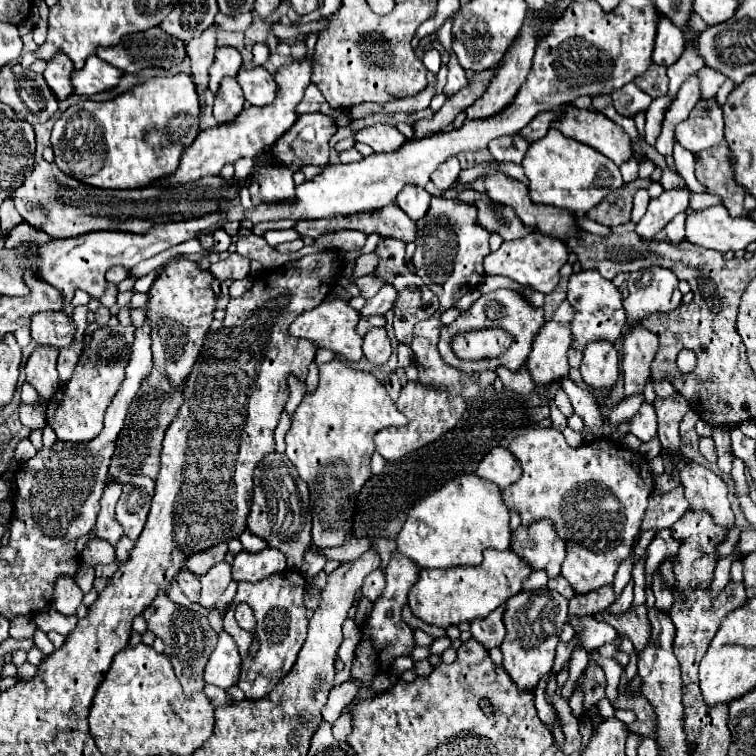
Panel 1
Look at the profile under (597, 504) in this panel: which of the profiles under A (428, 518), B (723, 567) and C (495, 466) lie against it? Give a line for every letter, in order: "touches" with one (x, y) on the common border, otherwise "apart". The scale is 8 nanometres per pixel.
A: touches (503, 501)
B: apart
C: touches (519, 465)

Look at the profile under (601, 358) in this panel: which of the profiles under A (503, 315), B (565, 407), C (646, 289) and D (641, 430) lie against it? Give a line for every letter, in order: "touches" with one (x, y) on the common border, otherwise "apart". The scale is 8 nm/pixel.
A: apart
B: apart
C: apart
D: apart

